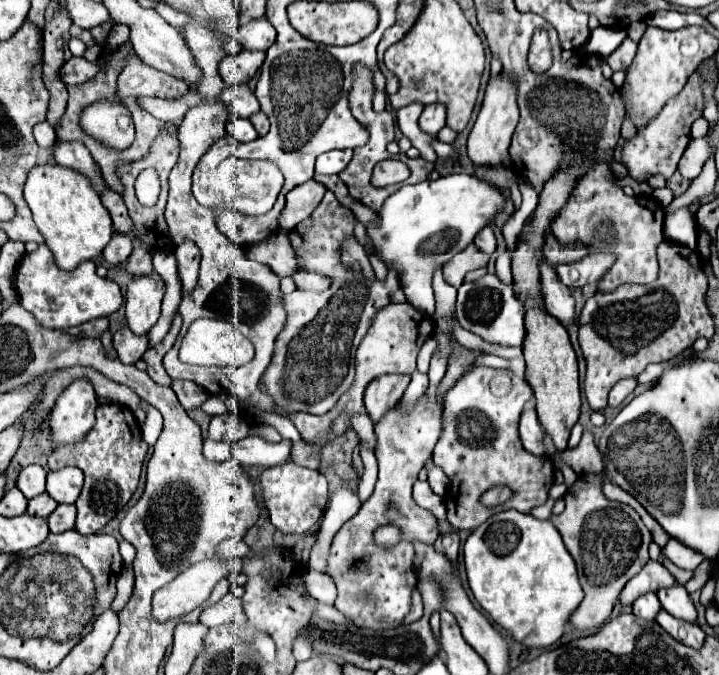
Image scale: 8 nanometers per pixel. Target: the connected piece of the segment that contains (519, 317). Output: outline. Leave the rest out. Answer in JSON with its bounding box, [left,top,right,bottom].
[457,274,525,346]

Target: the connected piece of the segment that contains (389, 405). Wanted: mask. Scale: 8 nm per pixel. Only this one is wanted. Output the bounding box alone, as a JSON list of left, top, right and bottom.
[365,376,411,424]

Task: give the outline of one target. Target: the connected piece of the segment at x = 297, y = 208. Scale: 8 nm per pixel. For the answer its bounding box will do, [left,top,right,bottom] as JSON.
[277,180,325,232]

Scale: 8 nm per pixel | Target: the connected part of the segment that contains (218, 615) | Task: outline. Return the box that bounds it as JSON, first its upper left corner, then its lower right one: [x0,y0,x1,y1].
[199,594,247,628]

